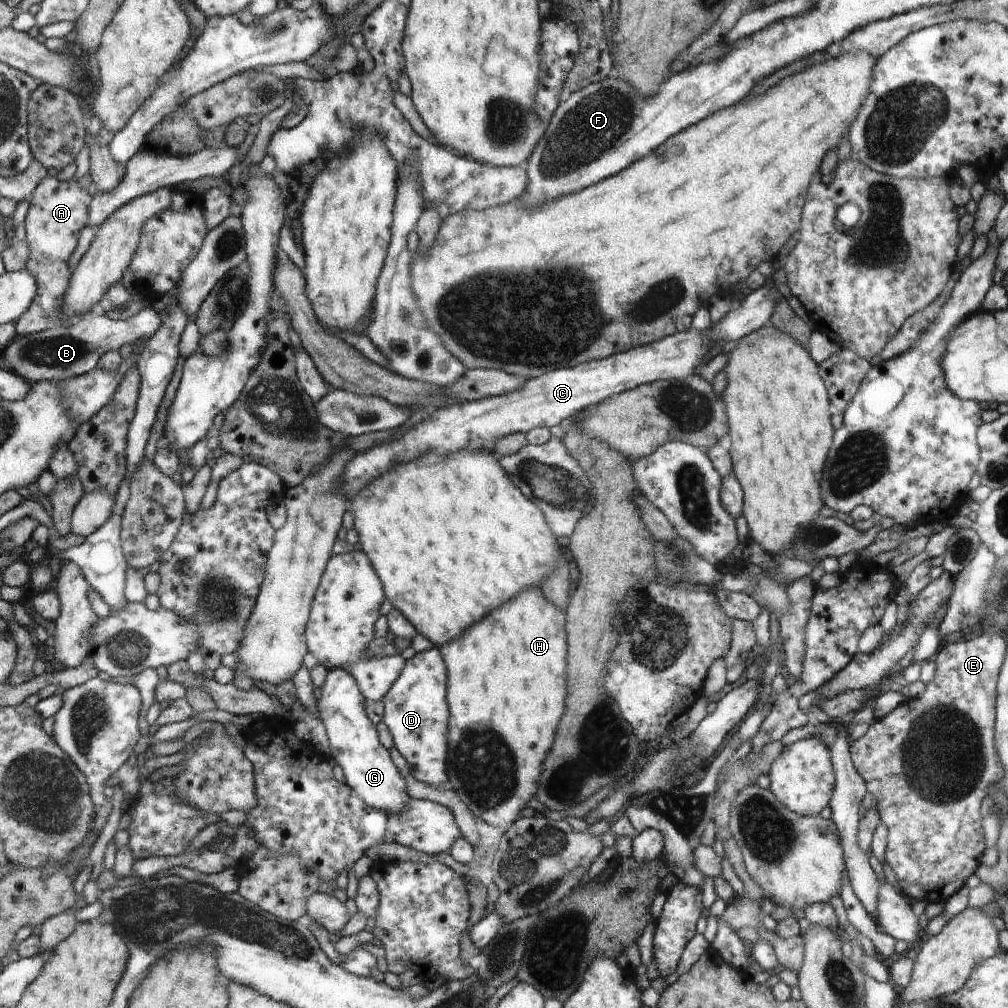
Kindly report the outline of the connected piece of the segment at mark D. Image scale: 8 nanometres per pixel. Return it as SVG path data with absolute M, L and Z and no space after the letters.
M437 646L417 653L405 662L406 674L390 690L383 703L382 722L388 727L394 748L406 760L410 773L419 782L440 787L449 786L446 763L446 738L449 709L446 703L447 671Z

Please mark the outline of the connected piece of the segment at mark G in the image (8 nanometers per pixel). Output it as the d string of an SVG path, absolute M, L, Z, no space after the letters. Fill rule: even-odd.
M328 669L328 676L320 689L322 694L317 700L319 722L324 724L331 756L342 768L345 783L369 806L388 813L402 813L410 798L406 782L390 760L390 754L378 742L376 725L366 716L365 696L360 694L356 680L345 669Z

